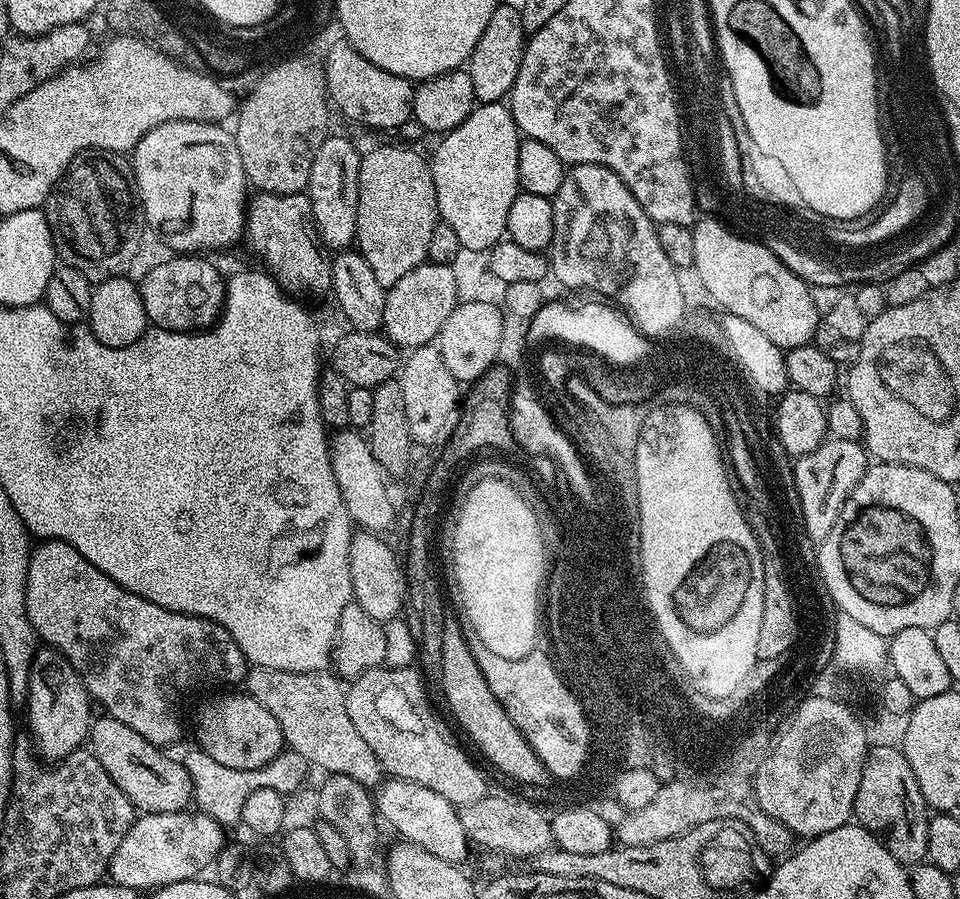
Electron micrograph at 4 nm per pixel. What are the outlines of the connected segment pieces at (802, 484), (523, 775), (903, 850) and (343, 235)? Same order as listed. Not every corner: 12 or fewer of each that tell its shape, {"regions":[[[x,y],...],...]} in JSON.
{"regions":[[[825,439],[795,461],[803,535],[834,530],[870,467],[857,441]],[[445,615],[448,712],[517,786],[553,776],[494,698],[462,623]],[[869,747],[854,820],[905,866],[928,859],[930,809],[903,751]],[[329,134],[306,195],[325,249],[353,247],[361,149]]]}

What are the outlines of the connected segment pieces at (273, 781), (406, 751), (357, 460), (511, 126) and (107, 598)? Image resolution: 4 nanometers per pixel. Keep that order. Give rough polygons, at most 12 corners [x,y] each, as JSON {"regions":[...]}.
{"regions":[[[199,748],[182,756],[197,811],[239,823],[256,789],[297,793],[308,761],[292,749],[258,770],[223,766]],[[381,666],[344,701],[389,777],[455,806],[489,791],[436,721],[415,667]],[[333,431],[328,441],[349,521],[388,534],[396,508],[390,480],[367,439]],[[477,103],[430,156],[461,248],[505,239],[522,191],[507,103]],[[28,557],[26,612],[103,711],[165,750],[250,671],[218,622]]]}

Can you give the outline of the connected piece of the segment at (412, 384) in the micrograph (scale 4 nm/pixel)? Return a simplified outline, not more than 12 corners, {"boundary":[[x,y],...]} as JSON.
{"boundary":[[435,343],[398,379],[417,445],[440,450],[459,422],[461,385]]}

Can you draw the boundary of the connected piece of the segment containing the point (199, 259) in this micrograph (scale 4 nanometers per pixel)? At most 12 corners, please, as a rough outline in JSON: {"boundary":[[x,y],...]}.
{"boundary":[[179,253],[138,287],[149,323],[203,331],[227,283],[203,255]]}

